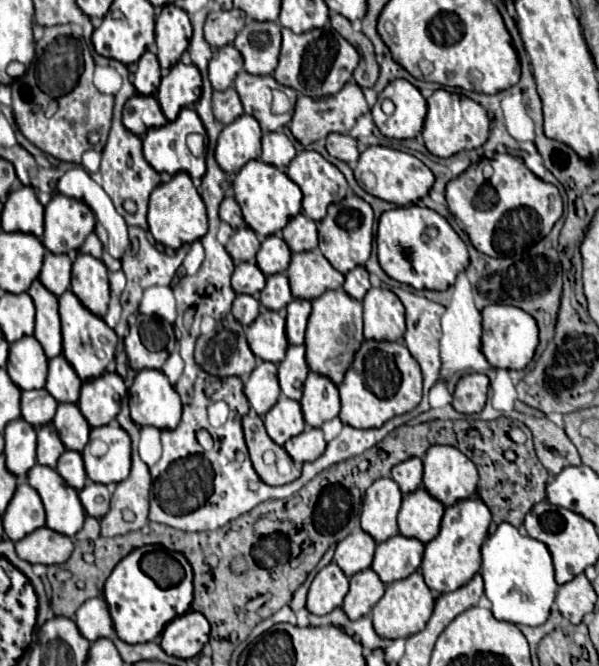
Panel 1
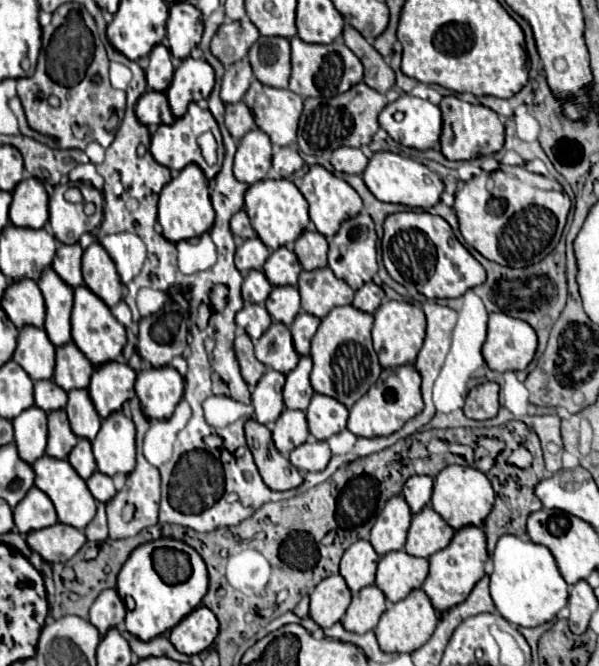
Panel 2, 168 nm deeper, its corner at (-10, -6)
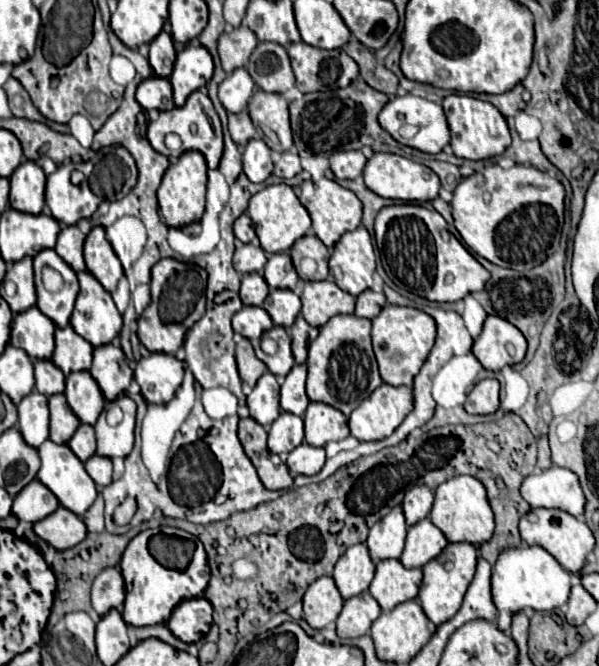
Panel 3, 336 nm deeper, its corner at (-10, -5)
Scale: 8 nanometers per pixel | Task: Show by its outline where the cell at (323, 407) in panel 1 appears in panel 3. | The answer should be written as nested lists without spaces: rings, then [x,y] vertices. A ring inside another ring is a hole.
[[[309,402],[303,420],[305,442],[311,446],[325,446],[331,440],[343,440],[349,436],[347,416],[325,402]]]

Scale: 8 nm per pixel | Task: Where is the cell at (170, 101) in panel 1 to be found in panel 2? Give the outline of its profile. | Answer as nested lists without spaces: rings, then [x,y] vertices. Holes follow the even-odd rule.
[[[187,57],[175,69],[173,81],[167,89],[169,105],[175,117],[183,117],[187,105],[207,99],[213,87],[213,69],[205,59]]]

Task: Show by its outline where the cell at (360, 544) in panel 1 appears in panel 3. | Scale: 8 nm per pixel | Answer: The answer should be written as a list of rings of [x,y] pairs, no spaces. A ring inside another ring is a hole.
[[[365,544],[351,546],[337,560],[335,572],[333,572],[333,580],[345,600],[365,592],[369,588],[373,576],[375,576],[375,564],[373,564]]]

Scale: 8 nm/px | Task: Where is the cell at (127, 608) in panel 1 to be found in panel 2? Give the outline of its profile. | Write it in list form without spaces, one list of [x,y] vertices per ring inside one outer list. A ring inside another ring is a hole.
[[[162,537],[139,545],[129,555],[129,559],[125,561],[117,577],[117,593],[121,597],[131,595],[135,599],[135,609],[127,611],[127,617],[125,617],[127,631],[143,641],[149,641],[157,635],[169,633],[185,615],[189,615],[201,603],[201,599],[207,593],[207,567],[196,550],[185,542]],[[157,548],[172,548],[190,556],[191,575],[187,581],[175,583],[175,585],[163,583],[163,579],[159,577],[159,573],[153,569],[153,563],[151,563],[151,551]]]

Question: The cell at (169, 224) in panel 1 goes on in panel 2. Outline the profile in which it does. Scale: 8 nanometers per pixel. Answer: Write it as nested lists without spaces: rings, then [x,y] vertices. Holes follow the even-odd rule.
[[[195,163],[187,165],[185,169],[179,171],[177,177],[173,177],[163,187],[163,191],[159,195],[159,223],[161,223],[163,235],[173,243],[201,235],[215,223],[215,211],[209,201],[207,179],[199,165],[195,165]]]

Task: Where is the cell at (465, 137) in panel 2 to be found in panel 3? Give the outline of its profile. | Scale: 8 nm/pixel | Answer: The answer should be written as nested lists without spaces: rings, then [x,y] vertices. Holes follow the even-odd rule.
[[[451,94],[443,98],[443,108],[445,108],[447,122],[449,122],[451,150],[455,156],[467,158],[467,160],[485,160],[485,158],[503,154],[505,148],[511,144],[509,128],[507,128],[503,114],[489,102],[481,102],[471,96]]]

